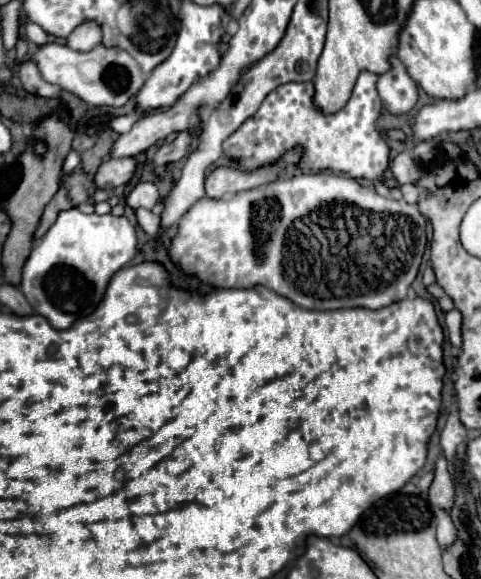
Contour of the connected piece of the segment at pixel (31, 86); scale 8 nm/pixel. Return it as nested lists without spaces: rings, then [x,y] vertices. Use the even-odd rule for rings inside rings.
[[[24,61],[20,65],[18,79],[28,93],[34,93],[34,95],[40,95],[40,97],[58,97],[60,95],[60,87],[46,83],[34,61]]]

